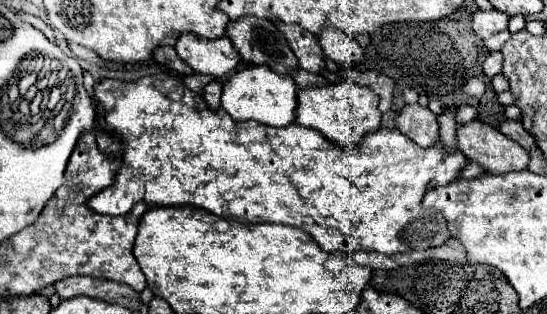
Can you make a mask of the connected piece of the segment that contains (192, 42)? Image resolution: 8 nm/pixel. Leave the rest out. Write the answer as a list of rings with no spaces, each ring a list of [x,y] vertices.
[[[183,32],[175,42],[175,52],[185,60],[195,72],[209,76],[225,76],[239,64],[239,54],[231,46],[227,36],[217,40],[199,38],[197,34]]]

